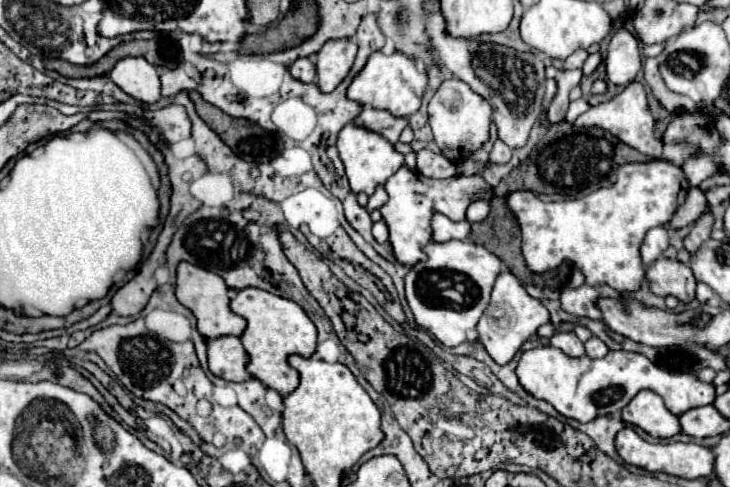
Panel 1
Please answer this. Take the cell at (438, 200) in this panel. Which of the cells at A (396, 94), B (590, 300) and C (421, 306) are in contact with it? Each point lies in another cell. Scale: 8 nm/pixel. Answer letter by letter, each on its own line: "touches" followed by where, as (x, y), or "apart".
A: apart
B: apart
C: touches (425, 256)

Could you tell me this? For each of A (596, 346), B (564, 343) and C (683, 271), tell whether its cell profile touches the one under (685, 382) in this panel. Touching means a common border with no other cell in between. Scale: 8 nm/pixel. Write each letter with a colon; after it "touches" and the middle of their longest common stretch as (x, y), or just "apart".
A: touches (597, 357)
B: touches (565, 352)
C: apart

